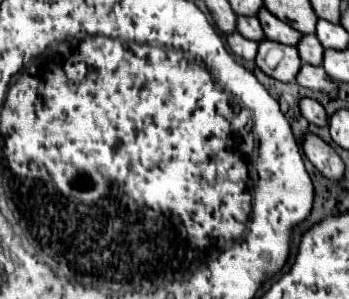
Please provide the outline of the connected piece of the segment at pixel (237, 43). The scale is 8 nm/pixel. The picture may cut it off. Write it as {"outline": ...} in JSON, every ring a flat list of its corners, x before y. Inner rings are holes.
{"outline":[[233,31,231,35,227,35,227,45,231,47,231,51,243,59,255,59,257,53,257,43,251,43,251,39,243,39,243,35,239,35,239,31]]}

